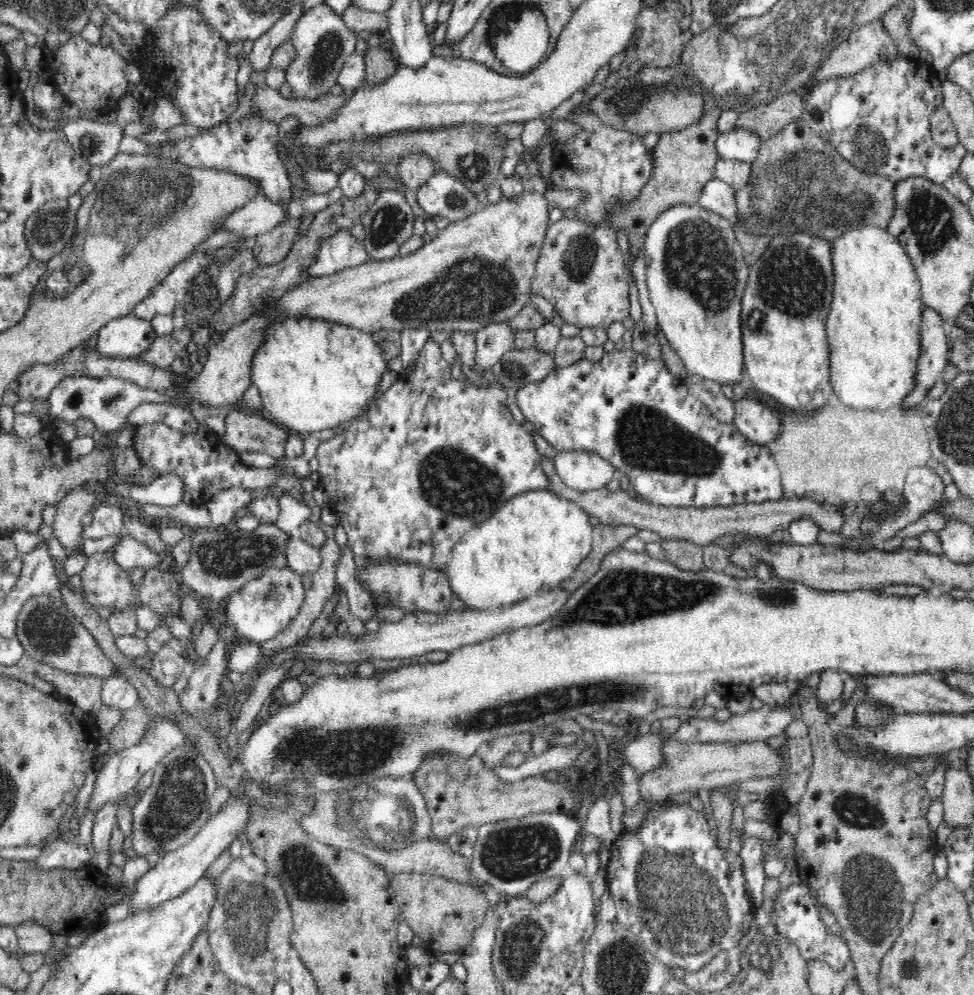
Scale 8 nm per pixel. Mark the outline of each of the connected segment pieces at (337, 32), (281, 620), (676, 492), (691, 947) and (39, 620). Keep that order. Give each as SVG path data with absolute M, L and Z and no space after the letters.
M322 2L303 12L291 32L290 39L296 51L296 58L287 66L285 73L286 84L292 89L292 96L304 100L316 100L328 95L338 84L338 74L346 58L355 52L354 29L348 28L341 14L336 14L325 2Z
M290 567L282 570L262 570L256 579L246 583L238 592L231 594L226 602L226 620L231 624L229 631L240 641L262 643L272 640L282 632L299 614L306 600L301 575Z
M623 348L621 351L613 350L603 354L598 361L590 361L586 358L576 361L570 366L554 368L544 379L533 381L518 389L516 394L516 404L524 414L526 421L531 422L544 437L559 452L590 452L598 455L603 460L608 461L614 469L621 471L628 476L630 484L633 486L638 497L649 503L660 506L681 506L712 508L717 506L732 506L732 504L748 504L748 502L766 502L768 500L780 500L786 498L782 492L782 481L780 481L780 470L774 461L772 450L758 447L756 444L748 442L737 431L736 426L724 424L714 418L712 412L698 397L694 397L680 377L675 377L669 370L665 362L661 360L650 360L644 355L636 352L633 348Z
M654 803L649 805L649 810L645 820L640 826L634 830L624 830L618 838L612 843L609 850L610 861L606 866L606 883L608 891L614 899L617 911L617 924L624 926L632 935L640 940L641 944L648 952L652 952L652 956L658 961L664 963L669 969L680 968L680 972L698 972L707 962L710 962L716 954L741 946L741 940L749 933L754 926L756 908L751 903L751 897L748 895L746 888L746 878L744 877L744 869L742 857L739 854L731 852L728 847L720 847L716 841L716 834L710 832L708 820L704 819L703 813L698 806L692 803L676 804L671 807L658 805Z
M48 594L31 596L21 608L17 617L15 637L23 644L23 649L39 660L54 665L64 672L76 675L95 675L105 679L118 675L118 669L102 652L95 638L76 620L73 612L58 597Z

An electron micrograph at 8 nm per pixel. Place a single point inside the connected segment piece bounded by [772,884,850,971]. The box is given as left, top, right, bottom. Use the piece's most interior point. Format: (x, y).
(796, 915)

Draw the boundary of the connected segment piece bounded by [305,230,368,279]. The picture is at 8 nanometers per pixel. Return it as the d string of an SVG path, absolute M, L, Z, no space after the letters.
M341 230L319 242L315 261L307 268L305 276L316 278L340 272L348 267L366 263L367 251L349 230Z

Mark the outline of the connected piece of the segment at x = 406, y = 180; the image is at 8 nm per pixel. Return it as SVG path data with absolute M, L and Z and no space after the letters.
M416 152L398 160L396 164L401 181L409 190L419 190L436 171L436 165L427 154Z

